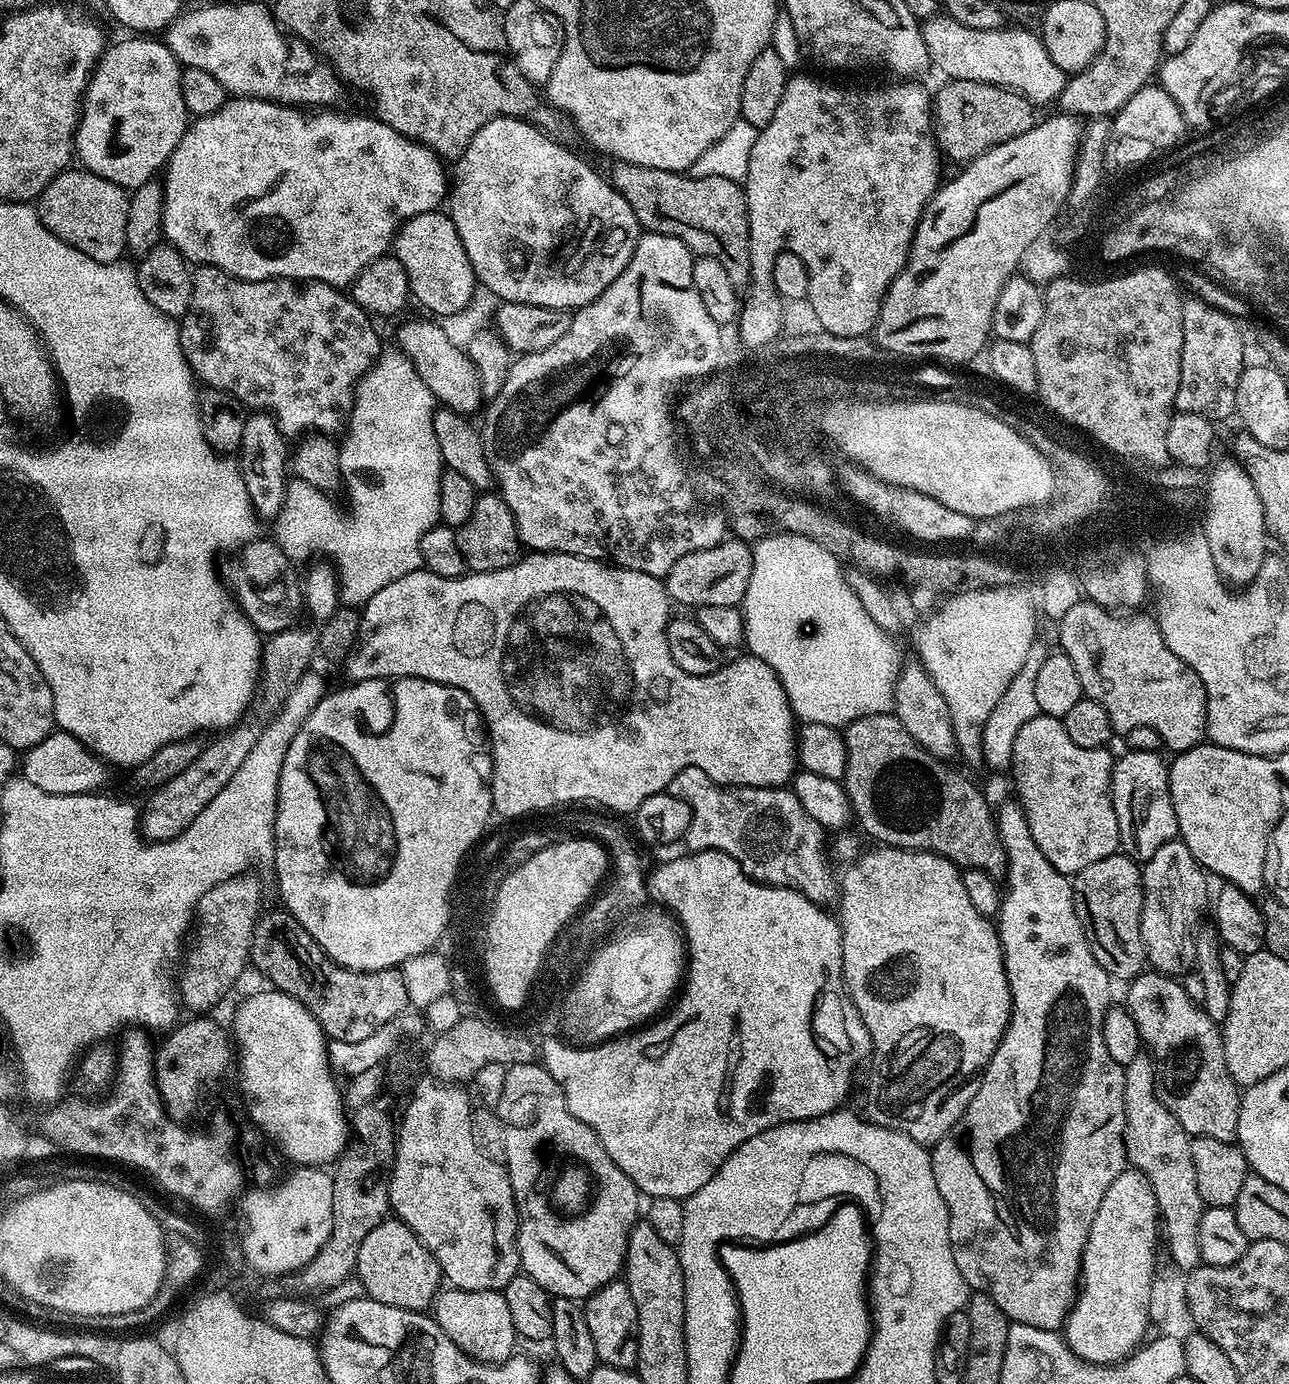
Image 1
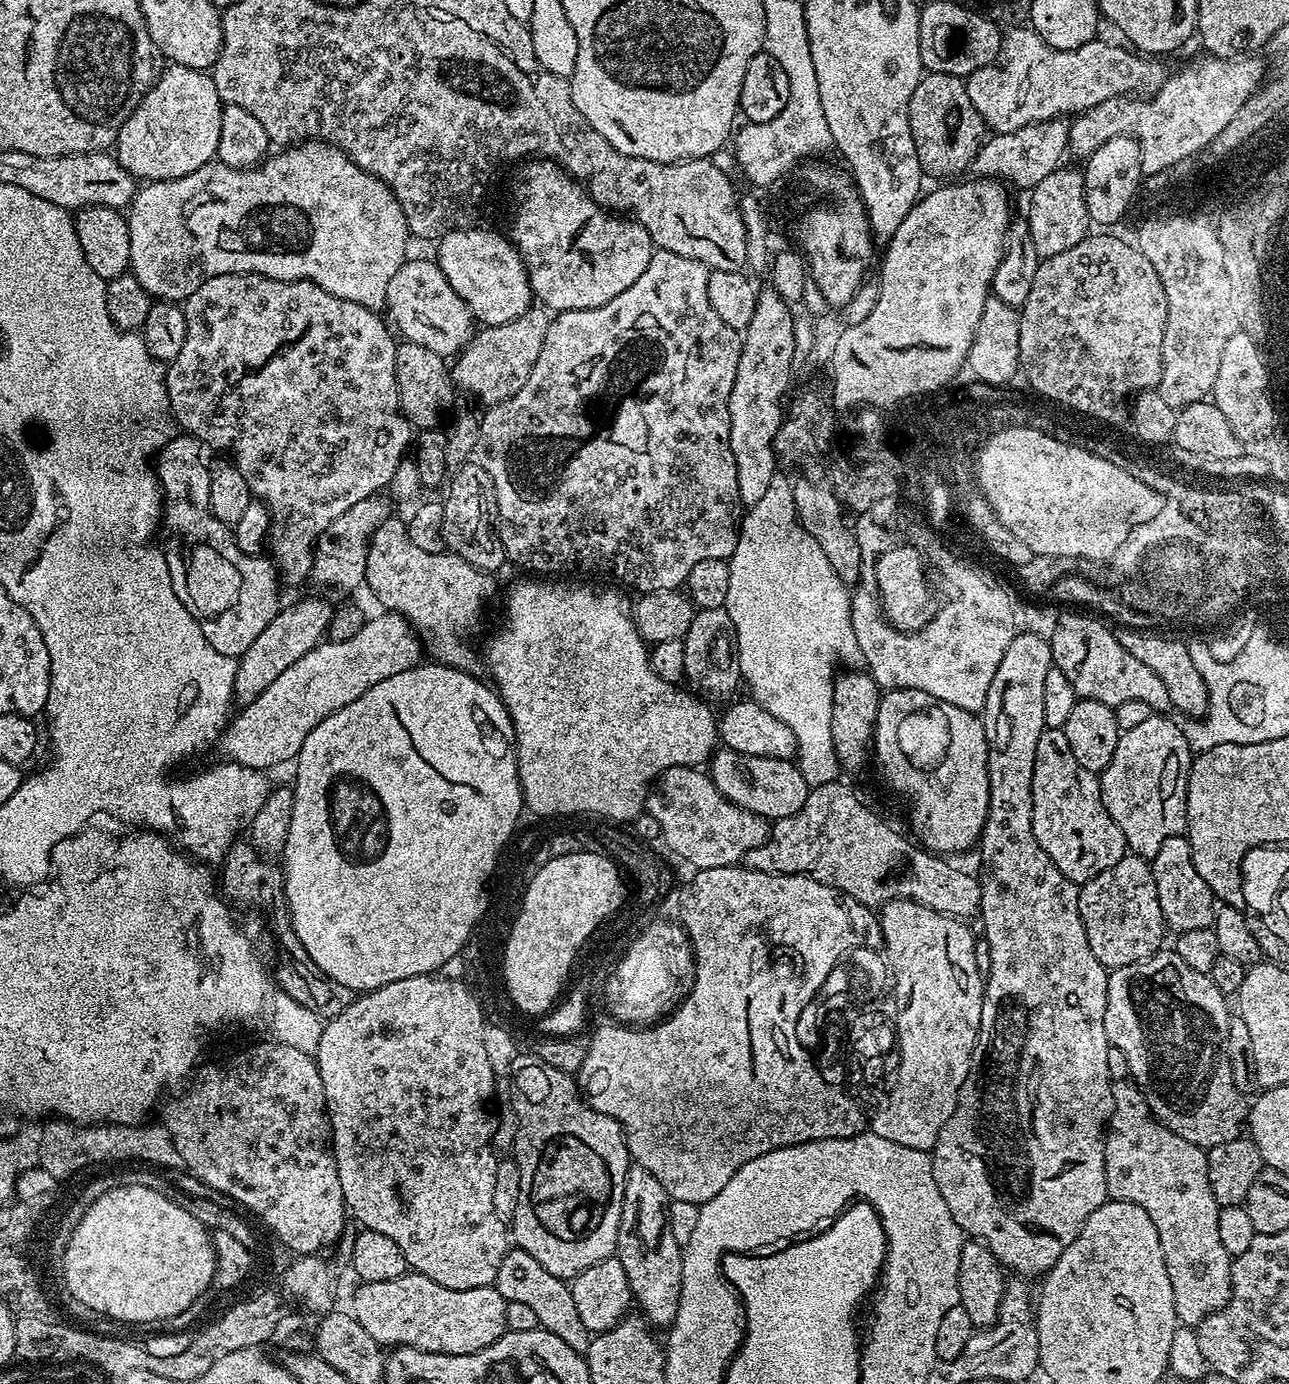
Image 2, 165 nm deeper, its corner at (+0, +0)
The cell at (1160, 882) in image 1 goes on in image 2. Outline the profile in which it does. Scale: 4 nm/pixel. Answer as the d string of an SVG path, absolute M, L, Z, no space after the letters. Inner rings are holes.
M1181 834L1166 838L1162 846L1158 846L1158 854L1151 857L1152 873L1154 882L1158 890L1158 906L1164 915L1165 925L1169 929L1173 928L1173 933L1179 934L1186 930L1202 930L1212 928L1215 918L1217 905L1210 886L1202 882L1202 874L1194 866L1192 857L1192 847L1187 835Z

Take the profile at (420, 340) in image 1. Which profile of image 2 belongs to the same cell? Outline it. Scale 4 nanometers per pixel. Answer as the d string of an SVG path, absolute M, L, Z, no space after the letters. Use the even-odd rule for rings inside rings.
M308 138L297 144L300 144L297 148L288 148L285 152L278 153L277 156L269 155L267 159L263 162L257 163L255 166L240 167L223 162L213 162L202 166L198 170L194 170L194 174L186 174L177 180L154 180L145 183L143 187L137 191L136 195L132 197L132 202L126 209L128 233L130 234L130 258L128 259L128 262L132 274L138 278L138 282L142 282L142 290L146 290L148 295L156 300L183 302L187 300L190 294L194 294L194 290L198 290L198 286L202 286L202 282L206 282L210 278L221 276L222 274L234 274L235 272L252 272L255 276L265 276L266 278L274 278L275 280L312 280L318 286L322 286L322 290L334 294L334 298L346 298L346 302L358 302L358 306L366 306L373 310L383 309L385 307L384 299L386 298L386 286L390 282L390 278L394 278L394 274L398 274L400 265L404 263L406 257L409 255L408 240L410 241L410 233L408 230L408 219L406 218L404 211L400 209L399 198L393 194L391 188L386 187L386 185L383 184L374 174L370 174L362 166L358 166L354 163L352 159L350 159L342 149L337 148L335 144L319 138Z

